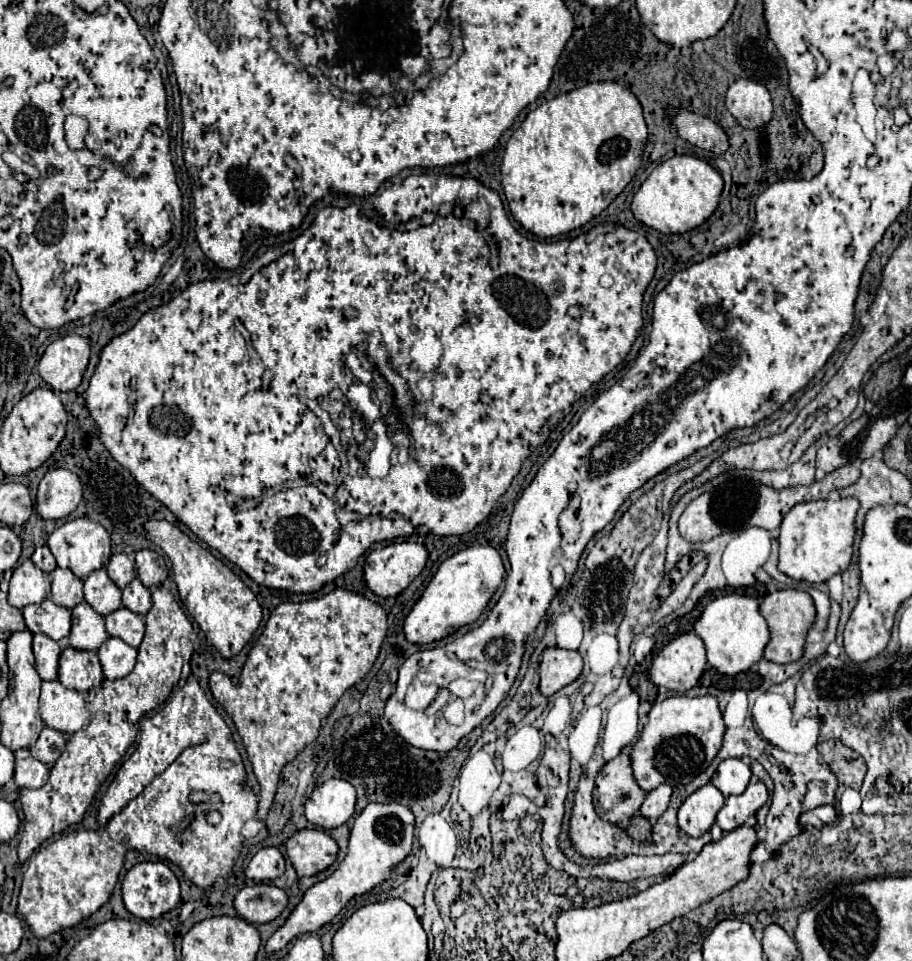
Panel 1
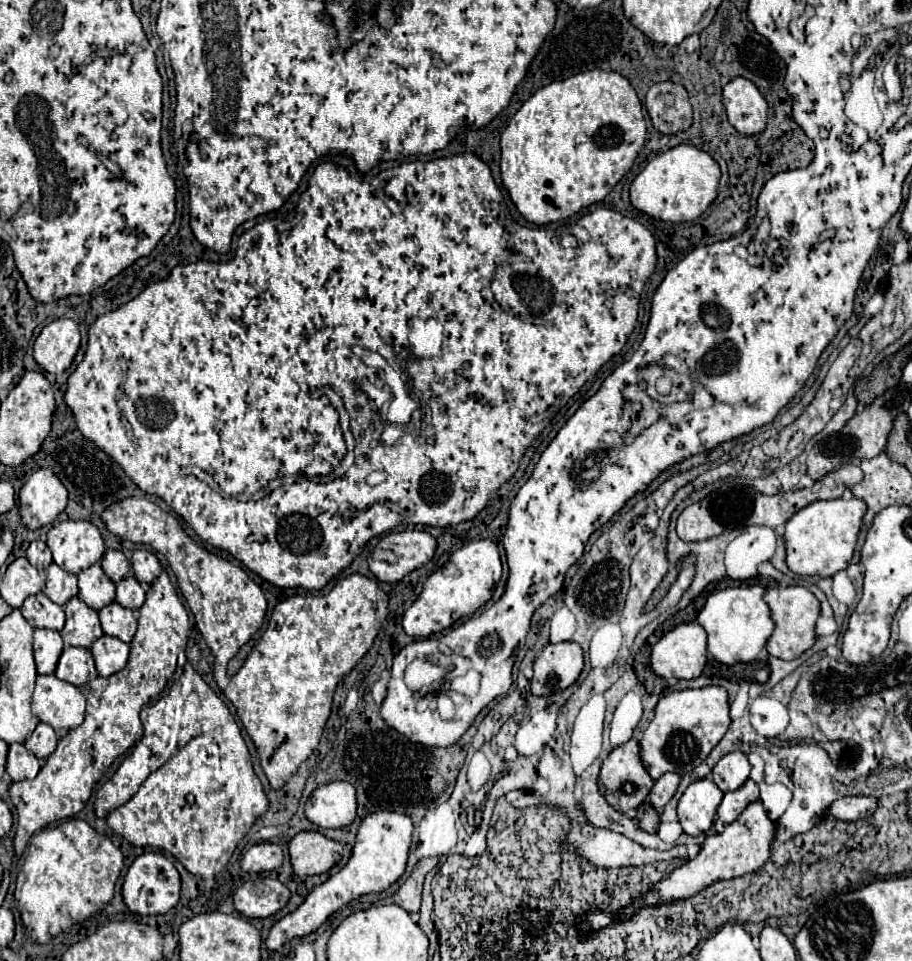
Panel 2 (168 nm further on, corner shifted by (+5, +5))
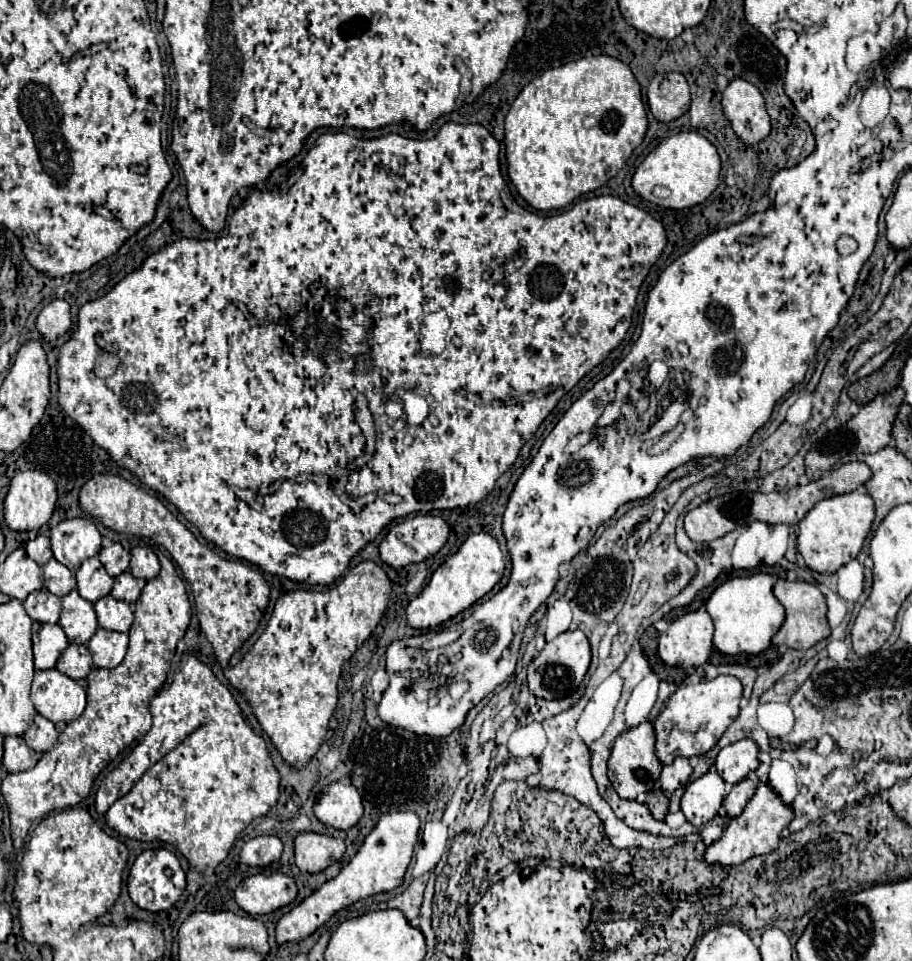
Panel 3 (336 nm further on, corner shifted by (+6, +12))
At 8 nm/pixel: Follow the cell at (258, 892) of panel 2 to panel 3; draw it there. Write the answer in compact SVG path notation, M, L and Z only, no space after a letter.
M276 872L270 876L254 874L242 880L236 888L236 904L250 916L274 912L290 904L298 890L290 876Z

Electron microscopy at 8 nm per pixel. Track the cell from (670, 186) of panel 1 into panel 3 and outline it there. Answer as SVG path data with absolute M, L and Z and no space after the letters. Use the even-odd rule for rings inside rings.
M678 132L664 142L660 142L636 168L632 176L632 188L644 198L662 208L692 208L704 202L720 184L720 156L716 148L696 132ZM654 186L666 186L670 190L668 198L656 198L652 194Z

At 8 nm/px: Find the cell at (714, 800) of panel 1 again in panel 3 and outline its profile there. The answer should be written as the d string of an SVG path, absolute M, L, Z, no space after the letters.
M708 770L704 776L696 778L682 796L682 812L686 820L700 828L710 822L716 814L726 796L726 784L718 776L716 770Z

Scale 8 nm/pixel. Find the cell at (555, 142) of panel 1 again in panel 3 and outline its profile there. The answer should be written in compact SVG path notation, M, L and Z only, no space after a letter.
M590 56L568 62L534 78L512 102L504 122L508 178L534 210L560 210L582 194L604 186L626 164L648 128L640 84L632 70L612 56Z

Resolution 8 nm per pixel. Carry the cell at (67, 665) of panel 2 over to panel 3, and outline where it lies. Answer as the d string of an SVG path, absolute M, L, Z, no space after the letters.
M70 644L62 652L62 656L56 664L56 670L70 676L72 680L84 680L88 676L90 668L92 668L92 656L90 656L88 646L84 646L84 644Z

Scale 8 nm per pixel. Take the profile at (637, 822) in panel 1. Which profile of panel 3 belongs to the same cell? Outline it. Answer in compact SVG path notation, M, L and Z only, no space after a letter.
M652 790L648 792L648 798L646 798L646 806L650 808L650 814L656 818L656 820L664 820L664 816L668 814L668 798L662 790Z

